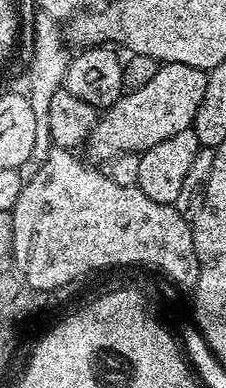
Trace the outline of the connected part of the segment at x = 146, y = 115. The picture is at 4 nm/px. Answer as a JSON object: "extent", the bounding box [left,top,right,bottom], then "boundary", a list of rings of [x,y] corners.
{"extent":[86,62,208,164],"boundary":[[[165,62],[163,65],[159,67],[157,74],[154,76],[152,80],[146,82],[146,84],[142,84],[141,87],[136,89],[129,89],[127,92],[121,94],[120,98],[117,99],[112,106],[107,107],[97,117],[96,122],[92,125],[92,131],[88,133],[88,137],[86,139],[86,147],[88,146],[88,156],[86,156],[87,161],[92,164],[100,164],[96,162],[112,162],[115,163],[122,157],[124,154],[134,154],[137,152],[143,152],[149,150],[150,148],[154,148],[154,144],[162,144],[162,140],[170,140],[170,136],[175,136],[177,132],[182,132],[183,130],[190,130],[192,128],[192,121],[194,120],[194,116],[198,112],[198,104],[202,102],[202,96],[206,94],[206,84],[208,83],[208,75],[205,71],[199,70],[198,68],[194,68],[190,64],[178,64],[177,62]]]}

